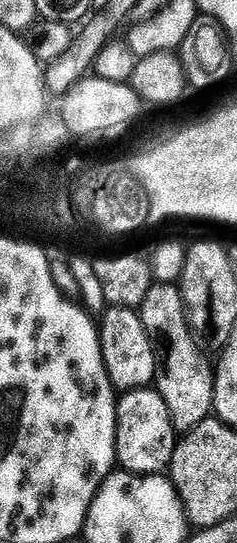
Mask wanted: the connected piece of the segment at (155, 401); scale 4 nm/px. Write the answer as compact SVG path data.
M158 389L128 390L118 399L115 429L115 461L129 474L162 475L173 460L177 431L169 416L169 404Z

